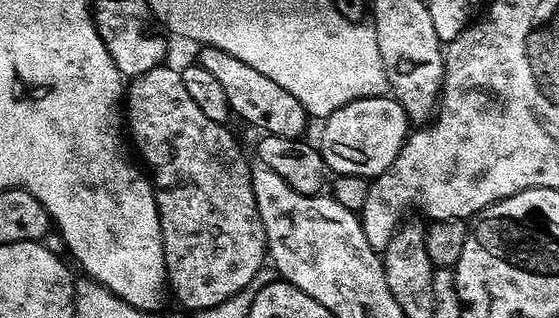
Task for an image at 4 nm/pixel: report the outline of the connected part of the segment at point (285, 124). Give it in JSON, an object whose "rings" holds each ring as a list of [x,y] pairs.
{"rings":[[[206,45],[199,52],[199,65],[206,67],[206,71],[210,71],[214,79],[218,79],[226,95],[226,103],[230,103],[235,116],[238,115],[246,124],[261,129],[259,132],[264,135],[305,136],[304,128],[310,124],[308,112],[304,110],[302,103],[298,103],[298,99],[294,99],[294,95],[290,95],[290,91],[286,91],[286,87],[278,87],[274,79],[262,75],[262,71],[254,71],[254,67],[242,63],[242,59],[234,59],[234,55],[226,55],[226,51],[218,47]]]}

